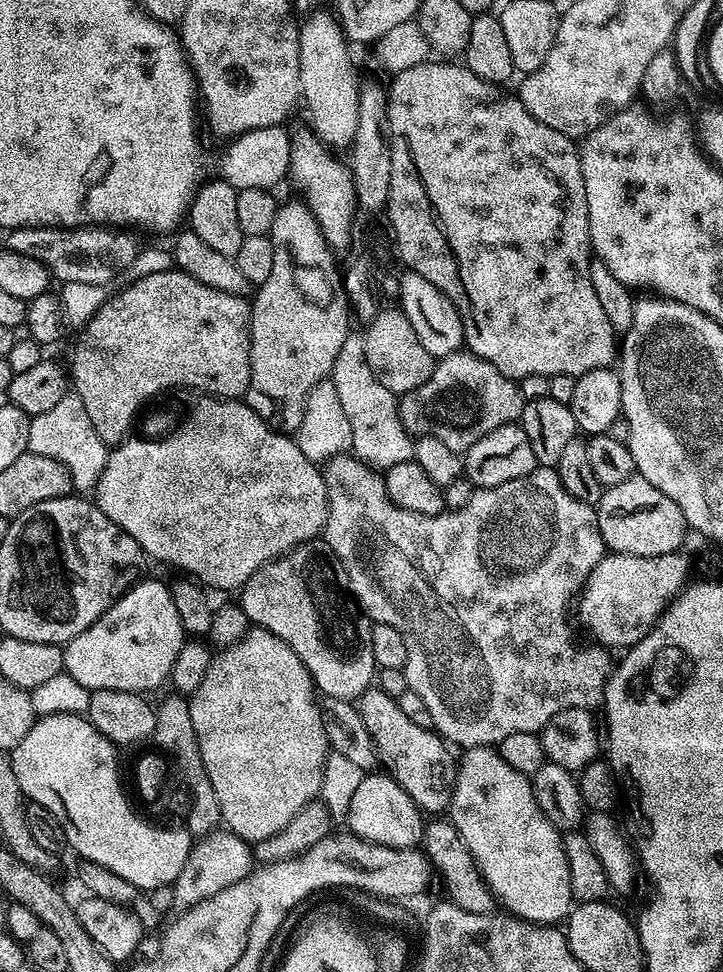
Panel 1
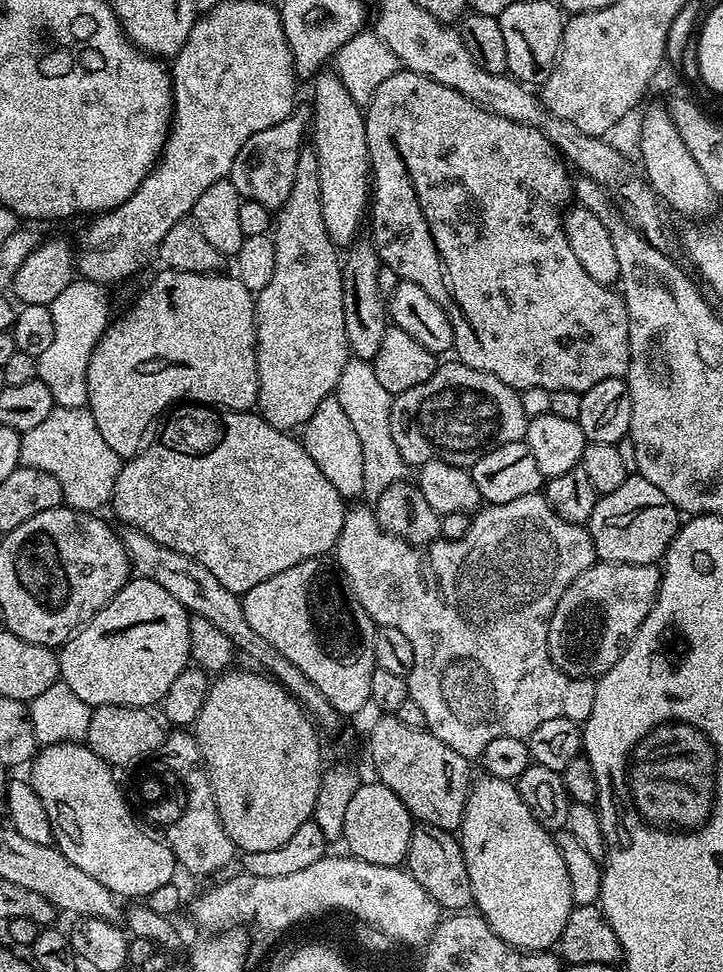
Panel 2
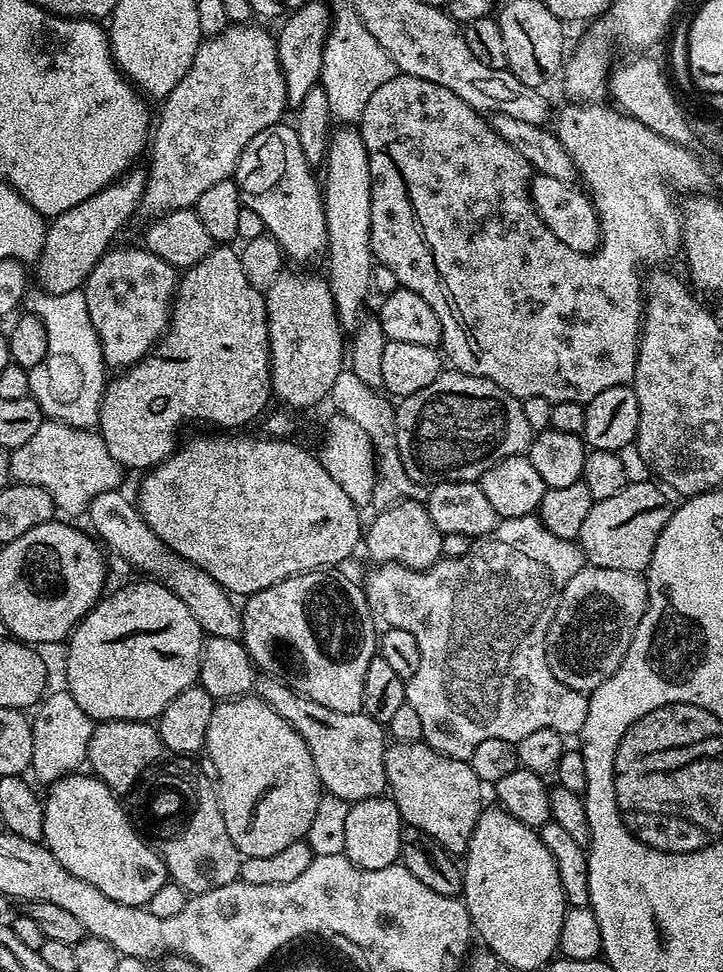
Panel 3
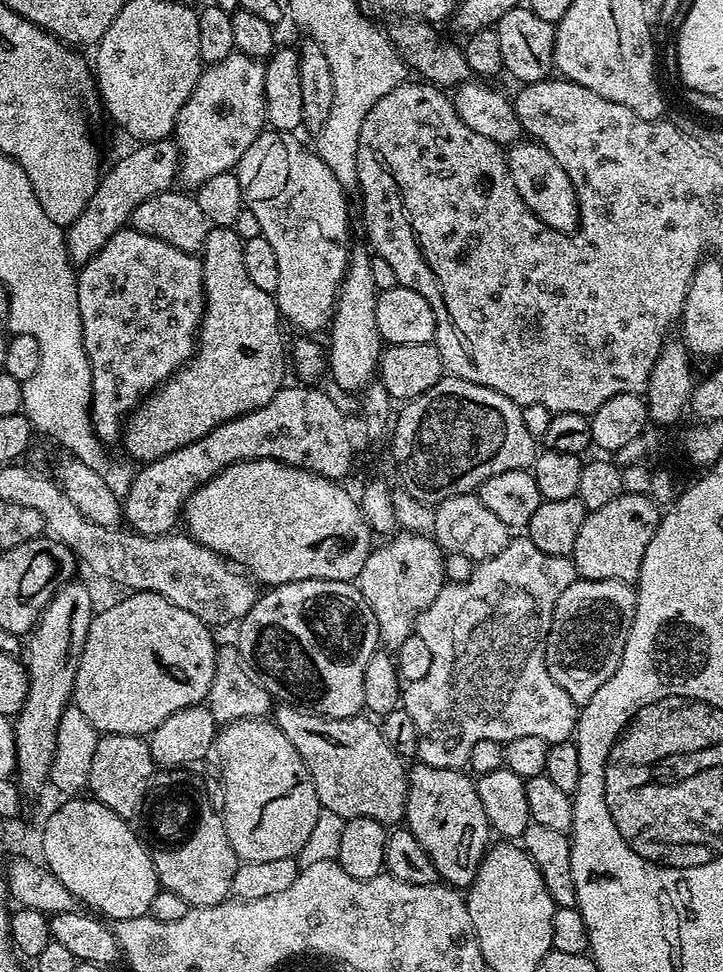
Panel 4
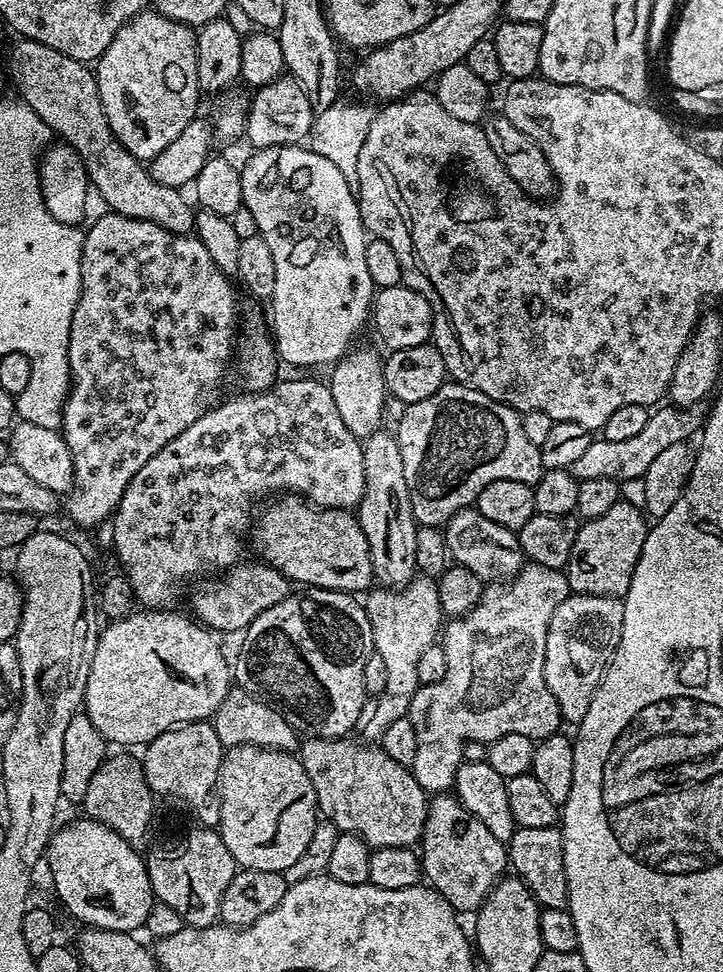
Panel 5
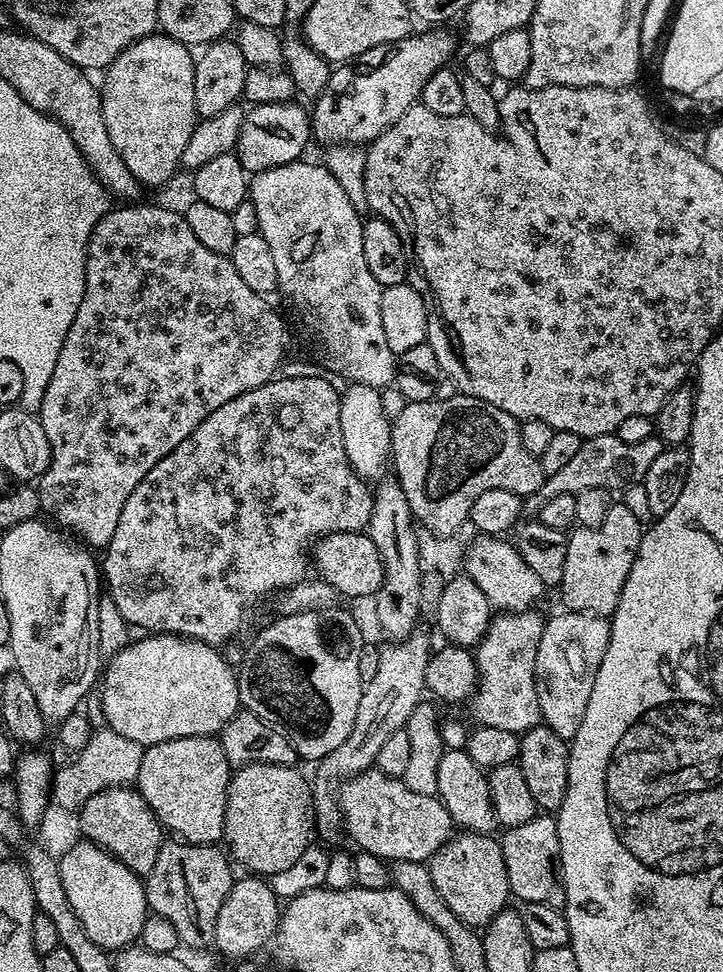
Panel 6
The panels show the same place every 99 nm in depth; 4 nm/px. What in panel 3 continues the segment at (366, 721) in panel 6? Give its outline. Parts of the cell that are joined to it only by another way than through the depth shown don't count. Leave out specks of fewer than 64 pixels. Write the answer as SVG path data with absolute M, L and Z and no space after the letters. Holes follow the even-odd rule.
M402 500L388 509L377 511L372 525L367 525L362 536L362 544L368 547L368 556L376 564L401 564L422 572L434 566L441 559L444 533L434 526L434 518L430 518L427 507L417 500Z

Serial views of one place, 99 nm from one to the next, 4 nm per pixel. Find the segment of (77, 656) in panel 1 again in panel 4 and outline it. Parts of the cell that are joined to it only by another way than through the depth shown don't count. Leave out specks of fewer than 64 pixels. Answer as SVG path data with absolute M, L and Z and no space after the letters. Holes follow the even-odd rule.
M128 592L121 596L124 597L117 604L112 604L109 608L102 609L101 612L99 609L93 615L90 630L86 634L84 649L78 662L78 674L72 687L72 700L75 708L82 710L82 714L86 714L86 718L90 718L90 722L96 727L97 733L130 734L131 736L148 738L151 737L154 730L158 730L158 726L162 726L162 722L166 722L166 718L170 718L170 714L174 714L178 710L186 710L195 704L204 704L207 701L210 682L214 682L214 666L216 665L218 644L217 641L212 641L213 629L209 625L203 624L198 618L194 618L194 614L190 614L190 610L182 610L182 606L174 606L174 602L162 598L162 594Z

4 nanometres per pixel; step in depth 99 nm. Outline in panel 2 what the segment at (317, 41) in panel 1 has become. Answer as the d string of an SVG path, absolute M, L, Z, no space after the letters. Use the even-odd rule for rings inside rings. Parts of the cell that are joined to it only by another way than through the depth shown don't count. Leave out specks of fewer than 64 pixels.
M321 71L315 77L312 86L310 144L316 149L318 158L318 186L322 186L322 222L326 222L326 230L336 245L348 246L357 239L356 231L359 230L363 220L365 223L366 209L370 204L370 169L368 167L368 147L366 146L366 134L370 128L369 125L364 125L365 109L358 102L354 102L354 98L350 98L346 86L342 86L335 71Z

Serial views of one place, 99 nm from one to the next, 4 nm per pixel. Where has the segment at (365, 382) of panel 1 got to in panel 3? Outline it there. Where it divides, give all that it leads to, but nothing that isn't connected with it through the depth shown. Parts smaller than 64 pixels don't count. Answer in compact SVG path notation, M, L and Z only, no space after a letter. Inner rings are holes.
M345 368L338 374L329 401L334 404L334 410L337 413L354 420L358 426L361 426L373 445L376 480L372 492L371 507L375 511L380 511L388 509L402 500L417 500L420 503L425 503L428 499L429 487L414 482L406 474L401 455L398 454L395 407L391 401L377 389L368 387L364 382L359 381L349 368Z

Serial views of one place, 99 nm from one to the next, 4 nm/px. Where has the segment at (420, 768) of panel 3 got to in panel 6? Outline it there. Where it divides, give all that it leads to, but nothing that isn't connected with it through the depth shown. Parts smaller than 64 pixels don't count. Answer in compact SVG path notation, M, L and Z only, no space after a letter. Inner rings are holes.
M457 831L433 854L427 865L430 878L434 878L434 890L442 894L442 902L446 902L446 906L450 906L450 910L471 928L483 929L509 903L506 862L502 858L499 839L491 835Z

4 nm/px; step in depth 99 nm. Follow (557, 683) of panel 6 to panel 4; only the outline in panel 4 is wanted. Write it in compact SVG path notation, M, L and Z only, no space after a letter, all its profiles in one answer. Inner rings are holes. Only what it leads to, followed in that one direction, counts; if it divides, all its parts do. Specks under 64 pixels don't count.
M578 578L570 586L566 586L566 590L562 590L562 598L558 598L558 602L554 606L554 618L550 622L550 634L546 638L546 666L550 670L550 678L554 678L554 682L558 682L558 686L562 686L562 690L566 690L566 694L570 694L570 698L576 705L588 704L590 698L594 698L594 694L598 694L598 689L618 670L618 666L622 662L622 654L626 650L626 638L630 634L630 626L634 622L635 613L636 590L627 580L582 580Z

